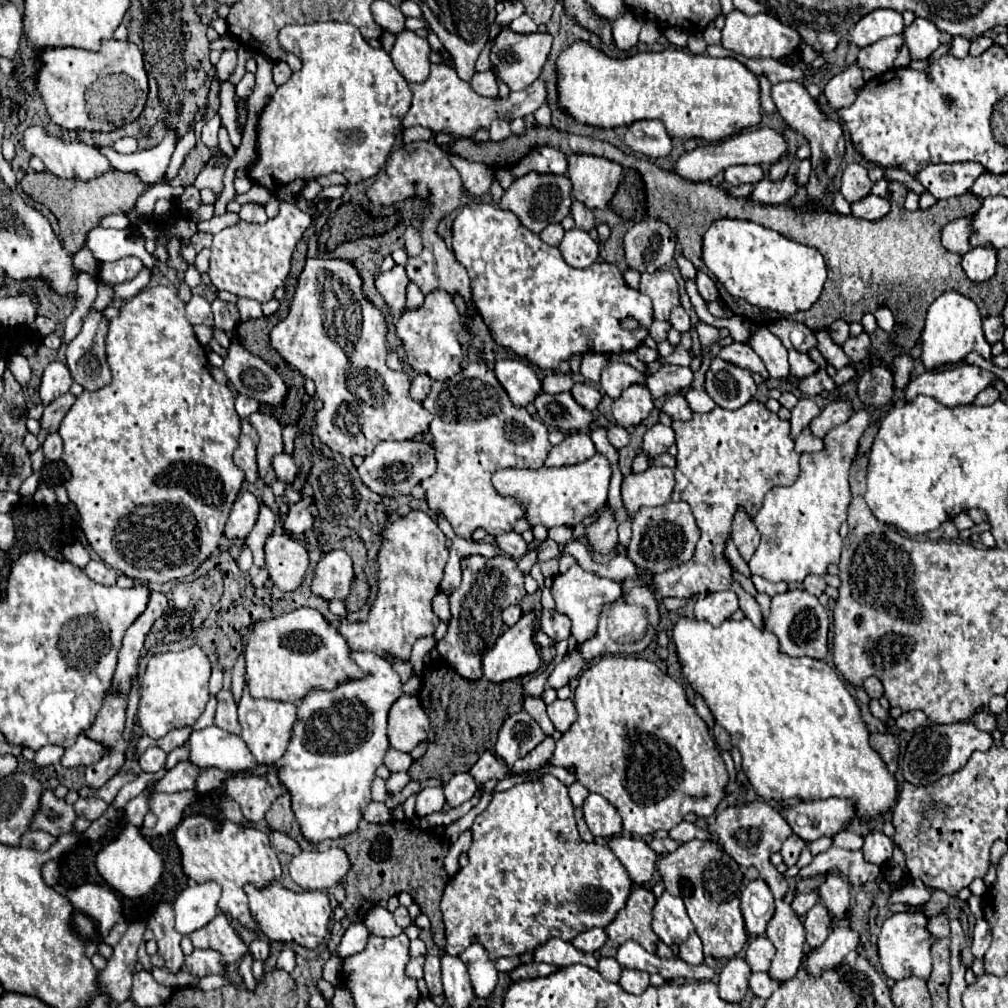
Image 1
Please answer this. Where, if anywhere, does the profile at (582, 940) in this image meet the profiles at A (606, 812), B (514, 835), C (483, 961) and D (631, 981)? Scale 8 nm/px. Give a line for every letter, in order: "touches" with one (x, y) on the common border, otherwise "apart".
A: apart
B: touches (587, 930)
C: apart
D: apart

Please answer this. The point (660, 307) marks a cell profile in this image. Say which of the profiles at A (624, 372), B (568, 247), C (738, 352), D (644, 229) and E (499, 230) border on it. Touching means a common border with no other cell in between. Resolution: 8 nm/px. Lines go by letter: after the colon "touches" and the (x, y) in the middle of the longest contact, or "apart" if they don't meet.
A: apart
B: apart
C: apart
D: touches (655, 271)
E: touches (651, 302)

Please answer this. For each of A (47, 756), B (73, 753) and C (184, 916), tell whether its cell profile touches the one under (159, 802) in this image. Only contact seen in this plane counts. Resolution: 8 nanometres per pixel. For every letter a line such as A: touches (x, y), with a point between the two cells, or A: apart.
A: apart
B: apart
C: apart

